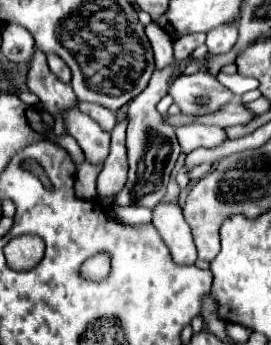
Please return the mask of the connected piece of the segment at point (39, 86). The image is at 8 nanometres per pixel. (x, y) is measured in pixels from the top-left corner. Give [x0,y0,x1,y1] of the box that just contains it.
[26,46,76,134]

